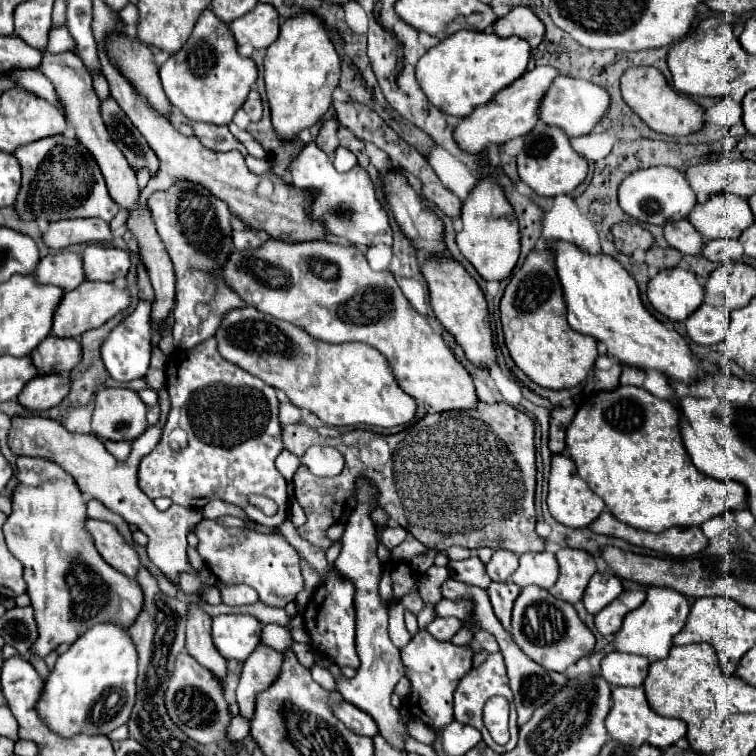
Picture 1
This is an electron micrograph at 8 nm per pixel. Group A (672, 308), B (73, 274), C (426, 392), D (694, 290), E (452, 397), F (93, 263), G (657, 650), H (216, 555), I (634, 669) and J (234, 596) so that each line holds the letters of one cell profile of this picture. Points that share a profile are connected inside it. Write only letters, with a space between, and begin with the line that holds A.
A D
B
C E
F
G
H
I
J

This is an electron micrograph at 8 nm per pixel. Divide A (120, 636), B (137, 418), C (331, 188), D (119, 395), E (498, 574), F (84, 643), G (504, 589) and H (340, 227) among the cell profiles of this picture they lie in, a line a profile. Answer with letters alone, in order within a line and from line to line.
A F
B D
C H
E
G

